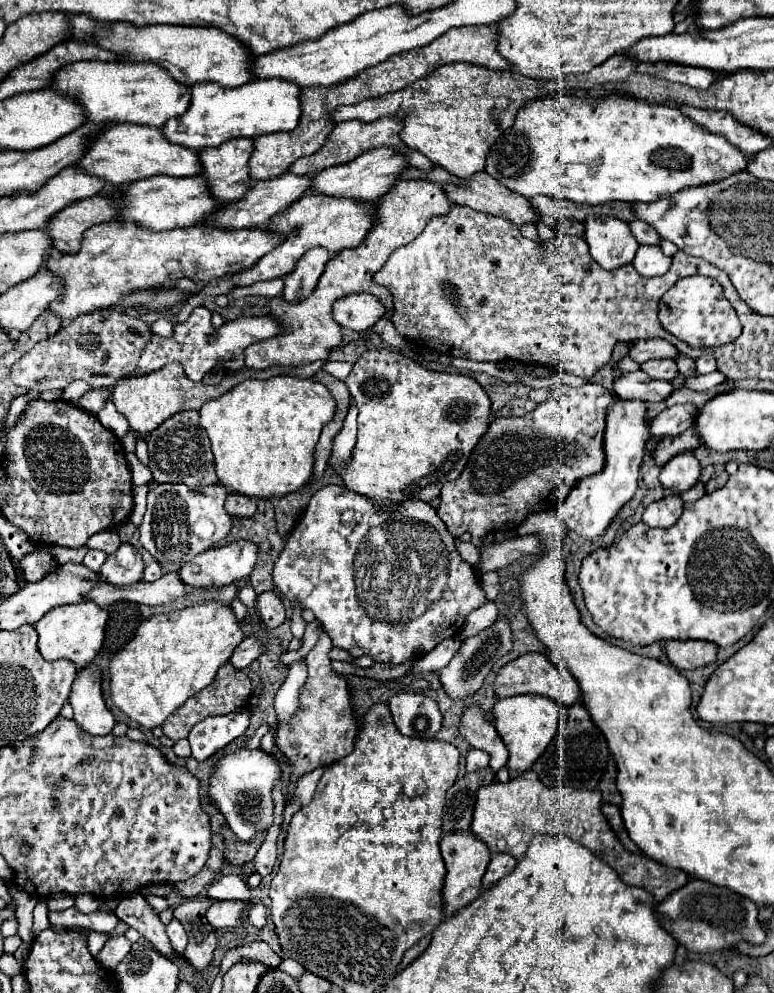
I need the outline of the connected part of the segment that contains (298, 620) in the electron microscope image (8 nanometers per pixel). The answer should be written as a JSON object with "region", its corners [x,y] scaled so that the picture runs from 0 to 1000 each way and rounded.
{"region":[[[379,611],[379,619],[376,619],[376,635],[381,641],[391,641],[391,635],[394,635],[394,625],[389,621],[389,611]]]}

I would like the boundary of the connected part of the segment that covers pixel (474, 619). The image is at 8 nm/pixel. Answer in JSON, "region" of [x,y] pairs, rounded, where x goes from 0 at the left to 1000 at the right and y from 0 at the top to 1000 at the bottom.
{"region":[[[629,605],[625,609],[619,611],[616,615],[611,615],[601,627],[598,627],[598,633],[596,633],[596,644],[606,644],[611,639],[616,639],[619,635],[634,631],[643,622],[643,614],[641,609],[637,609],[637,605]]]}

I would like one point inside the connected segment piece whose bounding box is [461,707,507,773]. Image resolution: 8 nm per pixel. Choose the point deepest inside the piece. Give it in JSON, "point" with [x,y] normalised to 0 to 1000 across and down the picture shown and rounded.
{"point":[615,732]}

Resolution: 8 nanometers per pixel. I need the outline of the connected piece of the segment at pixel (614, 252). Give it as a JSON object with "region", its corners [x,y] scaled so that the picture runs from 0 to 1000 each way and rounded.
{"region":[[[758,219],[756,243],[761,245],[764,259],[787,273],[815,265],[826,249],[813,225],[795,219]]]}

